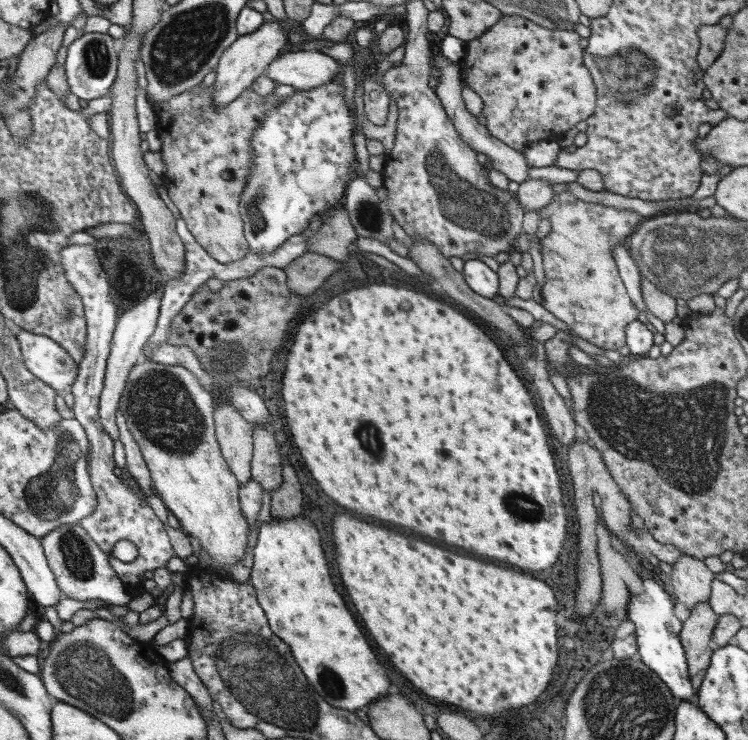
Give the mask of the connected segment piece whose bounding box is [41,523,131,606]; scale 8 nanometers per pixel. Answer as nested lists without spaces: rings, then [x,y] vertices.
[[[79,523],[56,527],[41,538],[41,546],[47,564],[65,597],[74,600],[103,600],[118,606],[130,602],[131,595],[126,592],[125,584],[122,584],[120,577],[110,566],[106,553],[102,552]]]

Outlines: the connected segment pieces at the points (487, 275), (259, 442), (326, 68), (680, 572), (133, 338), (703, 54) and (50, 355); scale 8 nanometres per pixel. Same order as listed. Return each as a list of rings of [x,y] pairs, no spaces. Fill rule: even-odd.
[[[468,258],[463,268],[463,277],[474,292],[489,299],[499,294],[499,276],[483,261]]]
[[[253,428],[253,457],[251,460],[251,479],[256,480],[263,490],[271,494],[282,486],[283,482],[283,452],[275,440],[274,432],[269,428]]]
[[[290,51],[280,53],[264,69],[264,75],[276,86],[290,84],[297,89],[310,90],[336,81],[340,74],[340,66],[336,61],[322,51]]]
[[[682,555],[672,565],[670,573],[677,602],[685,604],[690,610],[698,603],[707,602],[711,595],[714,574],[703,560]]]
[[[163,286],[160,289],[156,289],[146,299],[139,300],[136,305],[132,305],[130,309],[127,309],[120,317],[117,317],[110,352],[107,358],[103,391],[99,398],[100,423],[102,423],[104,431],[108,432],[113,441],[118,441],[120,437],[118,426],[116,426],[116,413],[119,411],[119,400],[126,386],[130,371],[142,360],[143,347],[156,328],[163,290]]]
[[[720,23],[698,25],[697,35],[699,36],[700,46],[697,62],[702,71],[708,70],[722,54],[728,31],[729,29],[722,27]]]
[[[11,326],[19,340],[27,369],[56,390],[58,395],[69,392],[76,382],[79,369],[69,352],[47,336],[25,329],[17,335],[22,328]]]

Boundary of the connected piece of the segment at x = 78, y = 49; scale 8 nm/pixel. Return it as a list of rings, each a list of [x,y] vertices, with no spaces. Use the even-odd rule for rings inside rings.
[[[84,33],[67,48],[65,62],[65,74],[71,92],[89,101],[110,92],[118,74],[119,53],[114,48],[114,39],[108,33]]]

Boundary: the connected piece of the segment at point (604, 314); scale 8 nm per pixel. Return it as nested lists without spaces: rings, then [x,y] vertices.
[[[568,191],[555,194],[550,204],[539,209],[540,219],[550,222],[550,232],[540,239],[543,268],[546,280],[541,291],[541,304],[556,318],[565,322],[572,332],[588,340],[590,344],[608,350],[618,350],[626,345],[626,325],[638,320],[639,310],[634,306],[627,288],[618,272],[614,260],[614,249],[619,244],[627,244],[628,238],[642,222],[643,217],[632,210],[616,210],[602,204],[580,200]]]

